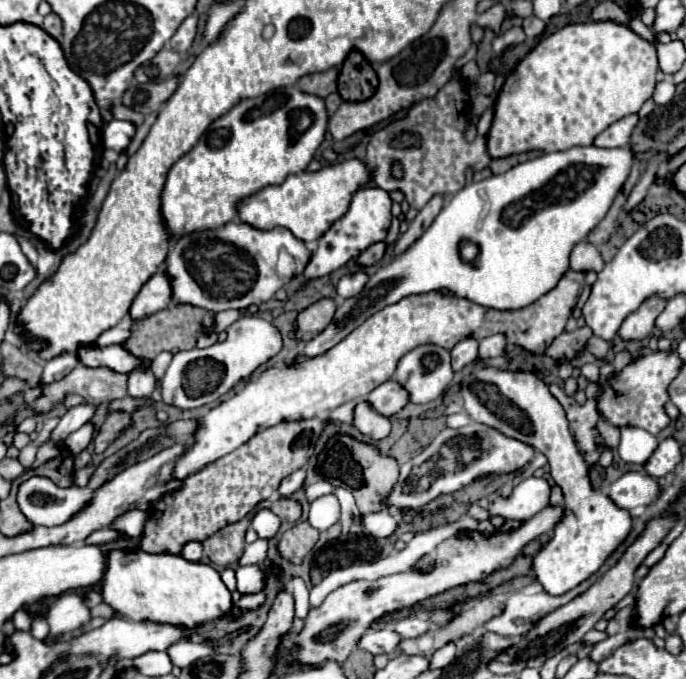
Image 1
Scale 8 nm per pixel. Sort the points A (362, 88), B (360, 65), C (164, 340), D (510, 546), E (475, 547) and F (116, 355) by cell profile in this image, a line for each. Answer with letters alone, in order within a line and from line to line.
A B
C
D E
F

